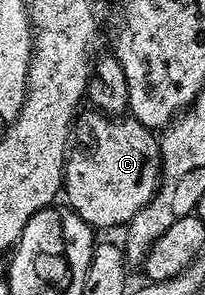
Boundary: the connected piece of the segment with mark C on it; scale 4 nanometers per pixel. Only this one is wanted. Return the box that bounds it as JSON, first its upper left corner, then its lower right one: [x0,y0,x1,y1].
[63,111,161,230]

